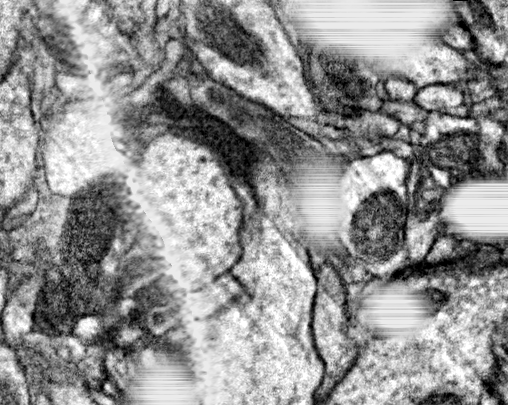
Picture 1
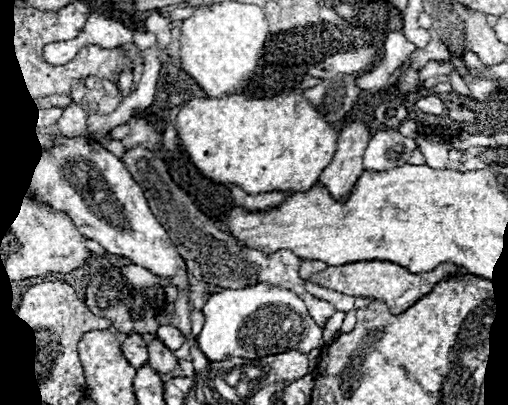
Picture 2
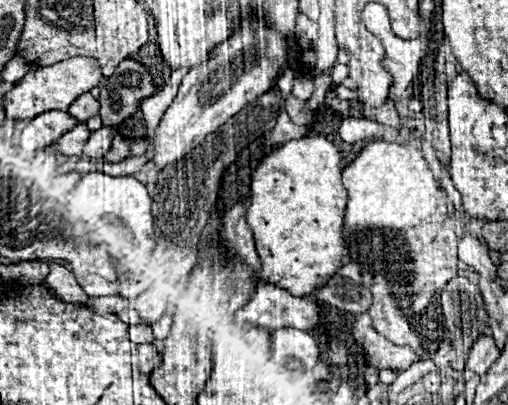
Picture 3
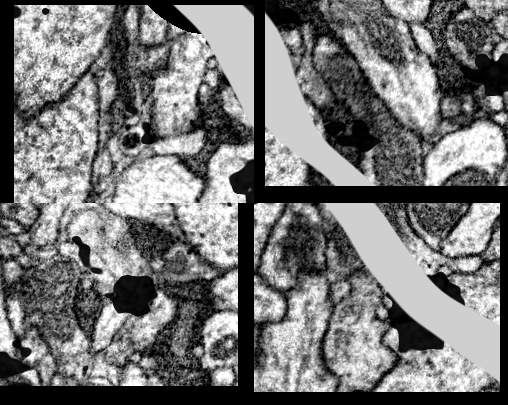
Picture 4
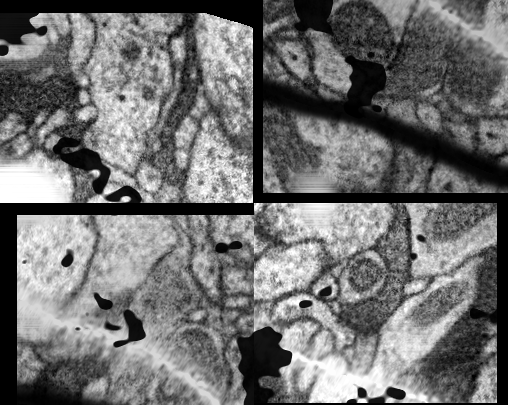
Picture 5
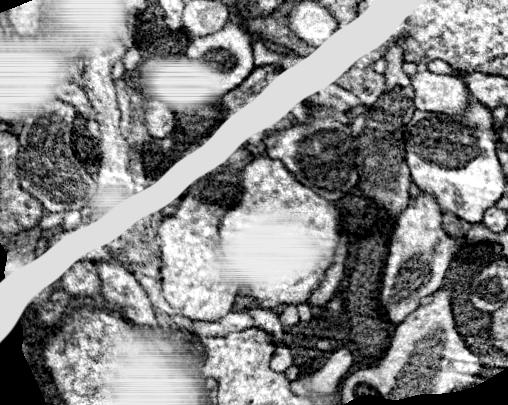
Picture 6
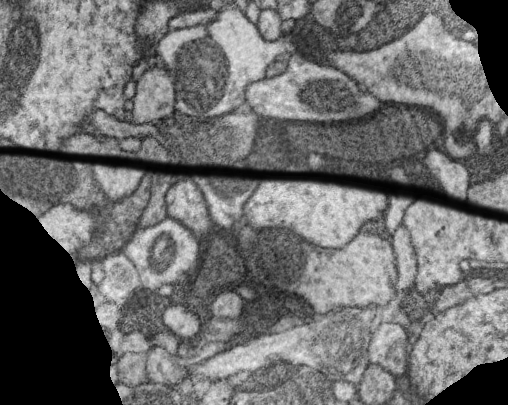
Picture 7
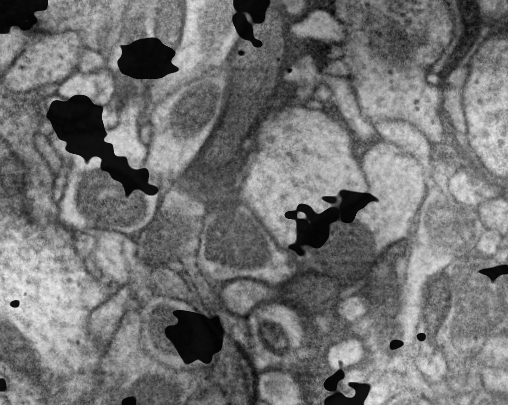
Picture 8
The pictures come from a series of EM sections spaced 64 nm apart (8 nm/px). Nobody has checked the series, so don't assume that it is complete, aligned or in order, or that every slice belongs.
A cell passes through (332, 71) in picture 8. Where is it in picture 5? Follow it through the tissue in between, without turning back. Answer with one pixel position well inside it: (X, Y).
(85, 114)

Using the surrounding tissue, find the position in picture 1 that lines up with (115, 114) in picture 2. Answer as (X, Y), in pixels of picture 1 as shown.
(163, 67)

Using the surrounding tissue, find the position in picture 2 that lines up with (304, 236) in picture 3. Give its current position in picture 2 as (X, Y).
(273, 140)

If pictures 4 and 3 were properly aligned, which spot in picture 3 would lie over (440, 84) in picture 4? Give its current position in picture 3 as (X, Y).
(145, 133)

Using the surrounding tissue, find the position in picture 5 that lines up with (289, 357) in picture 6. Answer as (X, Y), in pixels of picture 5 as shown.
(71, 109)

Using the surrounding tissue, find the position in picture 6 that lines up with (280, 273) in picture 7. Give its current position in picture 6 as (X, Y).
(199, 186)

